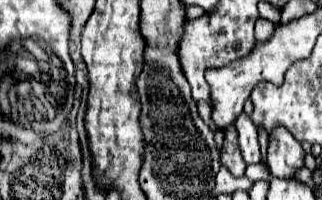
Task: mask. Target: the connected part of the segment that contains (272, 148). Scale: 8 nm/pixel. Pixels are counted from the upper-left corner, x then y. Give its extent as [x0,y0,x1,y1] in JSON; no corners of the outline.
[267,128,305,178]

